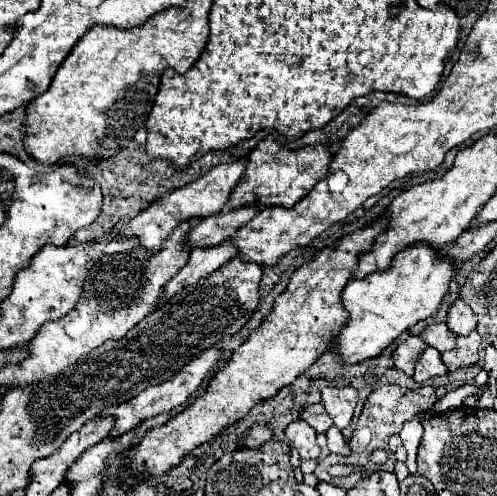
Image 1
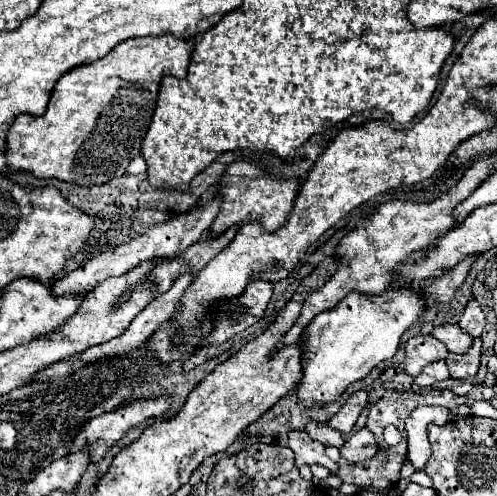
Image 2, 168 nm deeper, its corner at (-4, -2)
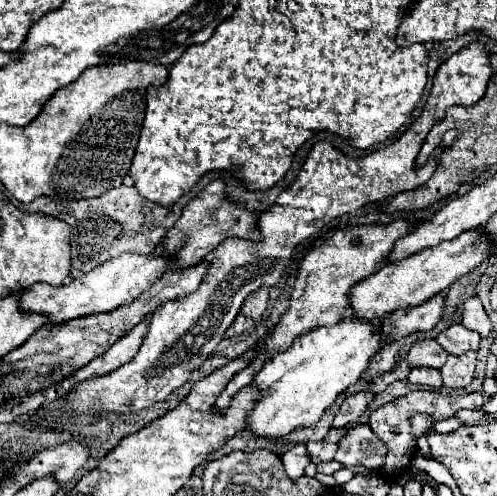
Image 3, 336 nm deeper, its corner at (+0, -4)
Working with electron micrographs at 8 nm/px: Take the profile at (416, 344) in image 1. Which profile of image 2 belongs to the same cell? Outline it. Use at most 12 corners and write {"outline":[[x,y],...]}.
{"outline":[[431,334],[405,344],[405,372],[417,376],[449,350]]}

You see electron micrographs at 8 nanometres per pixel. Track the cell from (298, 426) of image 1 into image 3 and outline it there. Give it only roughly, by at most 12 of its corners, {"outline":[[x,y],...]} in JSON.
{"outline":[[305,444],[281,456],[291,480],[301,478],[311,462]]}

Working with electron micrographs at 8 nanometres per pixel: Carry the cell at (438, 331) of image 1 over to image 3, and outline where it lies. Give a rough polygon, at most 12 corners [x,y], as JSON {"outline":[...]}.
{"outline":[[453,324],[437,336],[449,354],[477,350],[481,336],[463,324]]}

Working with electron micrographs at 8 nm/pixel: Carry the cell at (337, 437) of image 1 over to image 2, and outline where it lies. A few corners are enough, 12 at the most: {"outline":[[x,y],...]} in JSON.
{"outline":[[367,428],[339,448],[351,464],[375,456],[375,436]]}

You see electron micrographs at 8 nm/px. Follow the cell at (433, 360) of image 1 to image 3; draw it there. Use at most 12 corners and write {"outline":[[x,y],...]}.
{"outline":[[411,368],[411,384],[441,390],[441,372],[435,368]]}

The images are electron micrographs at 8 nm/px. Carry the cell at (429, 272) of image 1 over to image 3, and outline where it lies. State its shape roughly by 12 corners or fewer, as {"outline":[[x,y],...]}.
{"outline":[[379,324],[295,338],[255,374],[245,420],[279,440],[361,378]]}

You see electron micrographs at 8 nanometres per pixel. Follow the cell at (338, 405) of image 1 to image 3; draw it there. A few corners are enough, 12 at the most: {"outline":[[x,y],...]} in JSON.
{"outline":[[371,390],[347,396],[335,414],[333,428],[355,422],[373,400]]}

